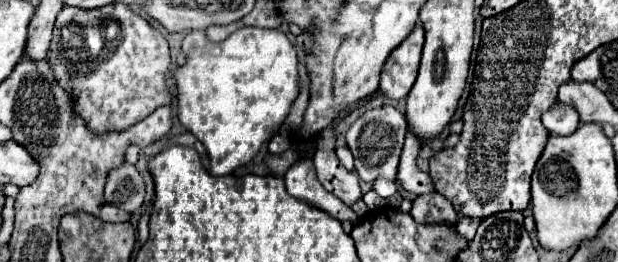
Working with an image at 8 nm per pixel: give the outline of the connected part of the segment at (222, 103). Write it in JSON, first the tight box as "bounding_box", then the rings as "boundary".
{"bounding_box":[173,27,299,175],"boundary":[[[241,27],[223,43],[211,43],[203,29],[189,31],[183,37],[181,51],[187,57],[187,63],[173,71],[179,93],[179,121],[207,147],[211,159],[211,175],[227,175],[237,167],[251,163],[261,151],[263,143],[267,143],[271,135],[277,133],[285,123],[299,95],[297,49],[281,29]]]}

